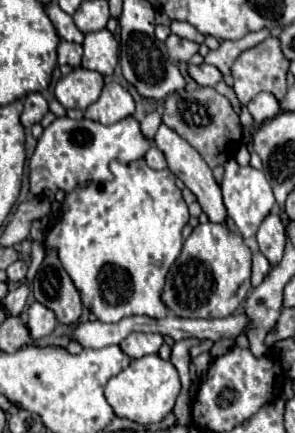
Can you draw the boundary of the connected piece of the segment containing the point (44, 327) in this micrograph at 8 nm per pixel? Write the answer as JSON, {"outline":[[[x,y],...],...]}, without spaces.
{"outline":[[[34,302],[28,310],[28,330],[32,334],[34,340],[48,336],[56,326],[56,314],[52,314],[52,310],[48,310],[46,306],[40,306],[40,302]]]}

